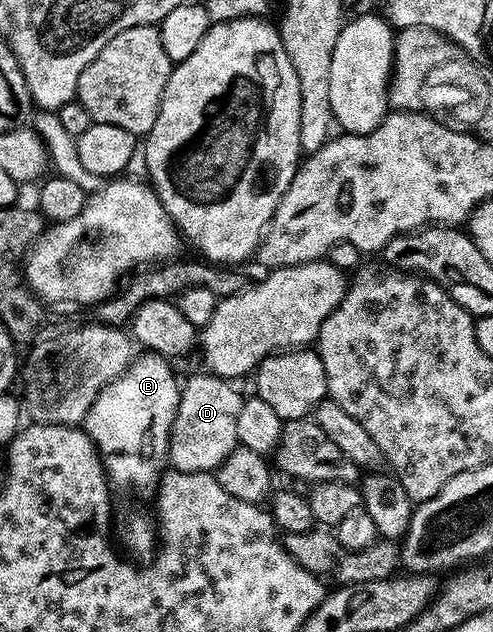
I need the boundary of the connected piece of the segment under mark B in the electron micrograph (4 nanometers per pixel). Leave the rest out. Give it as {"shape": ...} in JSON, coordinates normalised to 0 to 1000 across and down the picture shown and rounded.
{"shape":[[[296,555],[280,562],[262,576],[260,585],[245,595],[235,595],[215,614],[193,630],[185,649],[172,657],[170,680],[187,693],[205,720],[205,734],[213,741],[213,752],[231,774],[264,772],[278,778],[284,772],[316,774],[339,741],[343,720],[343,688],[355,668],[355,655],[363,649],[367,608],[351,590],[341,568],[320,563],[316,557]]]}

